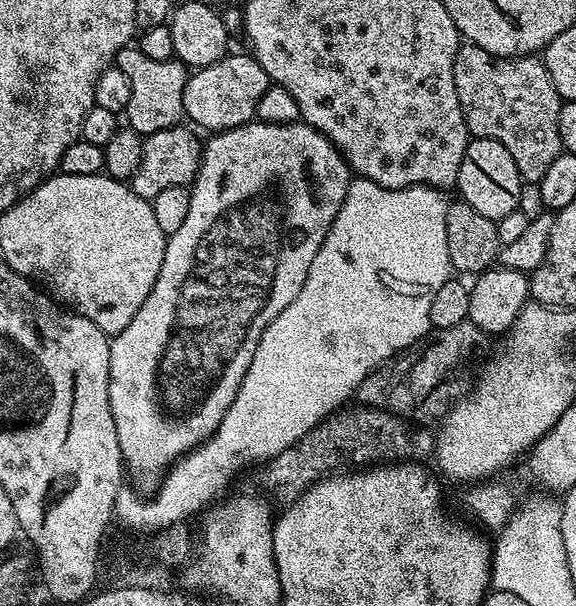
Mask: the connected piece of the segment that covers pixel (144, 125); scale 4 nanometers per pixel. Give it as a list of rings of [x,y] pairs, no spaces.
[[[131,44],[119,50],[114,57],[113,65],[128,76],[128,84],[132,87],[132,96],[128,99],[128,108],[124,115],[129,129],[143,136],[155,134],[161,130],[171,130],[184,118],[184,84],[188,77],[187,67],[174,58],[168,60],[152,60]]]

